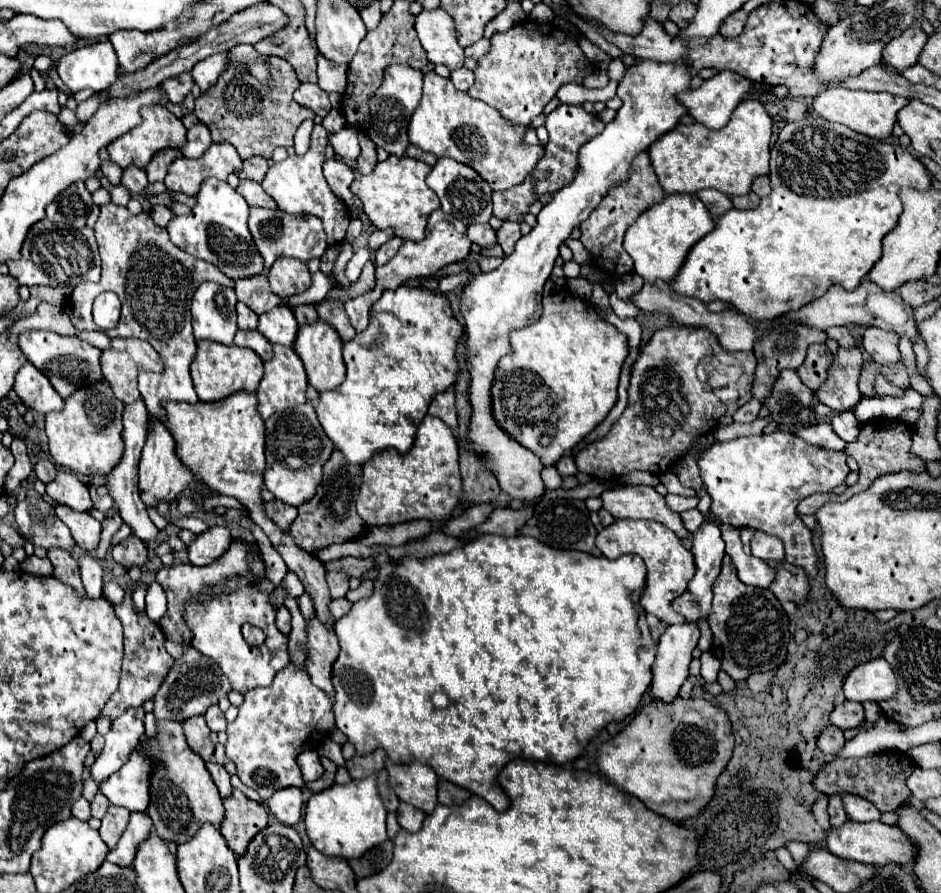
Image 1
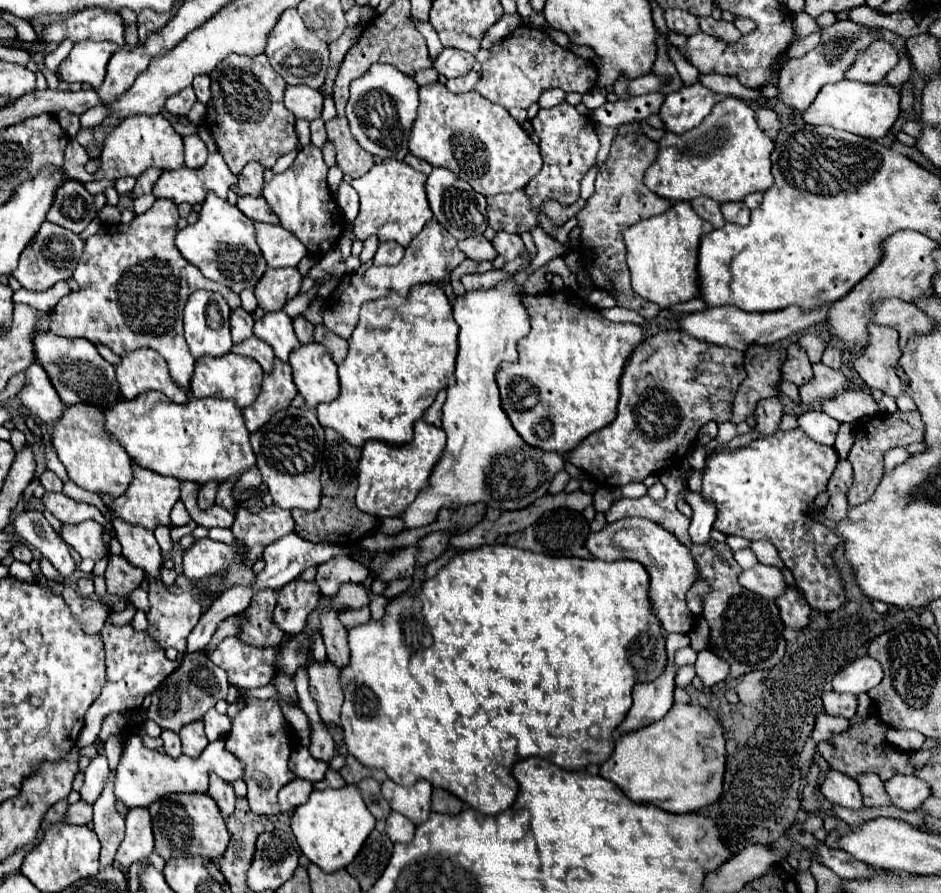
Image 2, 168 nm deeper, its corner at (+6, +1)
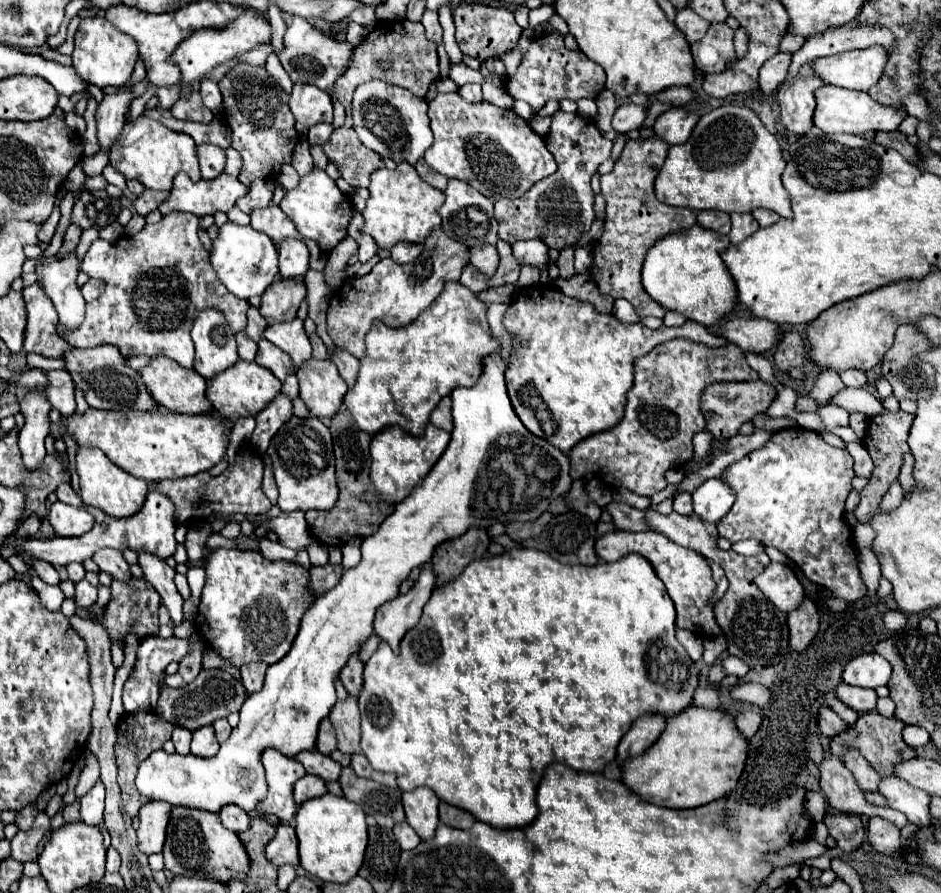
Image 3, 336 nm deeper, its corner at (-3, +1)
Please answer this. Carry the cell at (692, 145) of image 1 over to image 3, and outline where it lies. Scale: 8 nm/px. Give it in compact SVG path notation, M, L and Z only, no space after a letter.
M728 103L728 105L722 105L722 107L706 113L686 143L670 147L666 163L654 181L654 189L656 189L658 201L662 201L666 205L690 207L690 209L698 209L698 211L718 209L718 211L726 211L726 213L736 213L736 211L746 213L756 207L766 207L766 209L776 211L782 217L792 217L790 199L780 181L784 165L786 163L782 159L780 141L776 139L776 135L772 135L762 125L758 115L748 107Z

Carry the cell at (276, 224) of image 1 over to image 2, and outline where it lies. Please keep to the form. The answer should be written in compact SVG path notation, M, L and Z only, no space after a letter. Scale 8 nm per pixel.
M255 223L255 229L257 229L257 243L271 269L297 267L297 263L305 257L307 253L305 245L281 225Z

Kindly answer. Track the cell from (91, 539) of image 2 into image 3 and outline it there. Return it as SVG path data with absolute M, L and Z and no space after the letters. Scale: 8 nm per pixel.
M108 547L98 549L92 555L92 561L100 567L100 571L110 573L118 581L130 579L130 567L128 567L128 563L124 561L124 557L122 557L122 553L118 549L108 549Z

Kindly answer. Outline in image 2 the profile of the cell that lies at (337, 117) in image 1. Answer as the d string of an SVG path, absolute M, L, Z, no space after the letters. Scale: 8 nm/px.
M321 119L311 123L311 145L317 145L319 149L323 149L327 141L327 133L325 133L325 123Z

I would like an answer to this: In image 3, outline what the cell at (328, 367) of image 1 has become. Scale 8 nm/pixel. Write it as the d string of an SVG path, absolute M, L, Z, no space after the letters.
M308 359L298 371L298 381L300 397L308 405L310 415L318 419L332 417L348 393L346 381L340 377L334 361L330 359Z

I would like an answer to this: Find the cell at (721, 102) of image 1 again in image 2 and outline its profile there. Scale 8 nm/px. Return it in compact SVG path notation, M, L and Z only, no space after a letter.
M699 83L667 95L659 111L665 131L681 135L697 127L709 115L715 101L717 101L717 95Z

